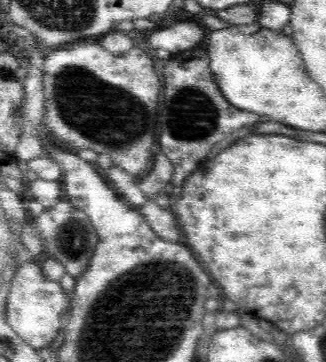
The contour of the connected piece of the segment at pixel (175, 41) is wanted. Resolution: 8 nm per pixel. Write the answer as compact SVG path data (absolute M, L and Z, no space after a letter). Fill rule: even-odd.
M194 17L177 22L168 29L151 33L146 41L153 52L157 49L165 49L174 54L202 44L204 33L207 32L209 31L201 26L197 17Z

